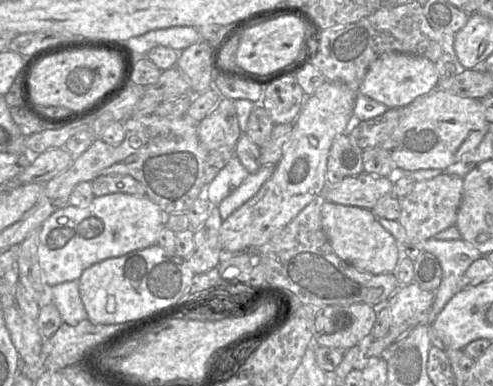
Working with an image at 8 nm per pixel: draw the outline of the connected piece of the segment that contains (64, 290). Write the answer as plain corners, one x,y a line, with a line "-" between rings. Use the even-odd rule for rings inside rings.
78,281
63,282
47,287
51,295
51,302
56,306
62,322
76,326
82,320
88,319
82,303

